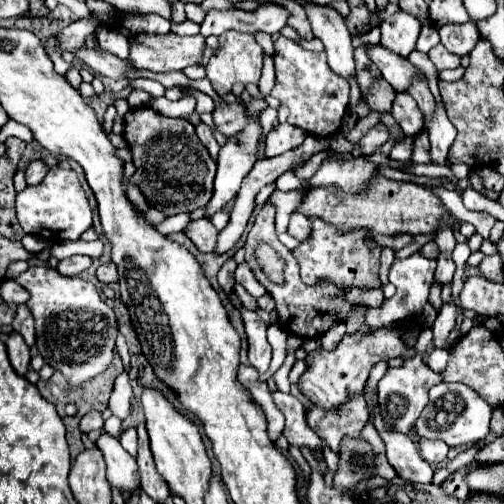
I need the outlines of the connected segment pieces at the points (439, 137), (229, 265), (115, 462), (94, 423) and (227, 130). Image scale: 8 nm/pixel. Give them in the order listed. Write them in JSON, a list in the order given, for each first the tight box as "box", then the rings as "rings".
[{"box":[426,101,456,165],"rings":[[[436,101],[434,117],[430,117],[430,125],[426,125],[426,131],[430,135],[430,157],[432,157],[432,163],[444,165],[446,157],[448,157],[448,149],[456,139],[456,129],[448,121],[442,101]]]},{"box":[218,257,236,295],"rings":[[[230,257],[230,259],[222,265],[222,269],[218,271],[218,283],[220,283],[220,287],[222,287],[222,291],[224,291],[226,295],[234,293],[234,269],[236,269],[236,263],[234,263],[234,259]]]},{"box":[96,435,140,495],"rings":[[[102,435],[96,441],[96,445],[102,449],[108,465],[108,483],[120,491],[134,495],[140,489],[136,459],[130,453],[126,453],[120,441],[112,435]]]},{"box":[80,411,104,431],"rings":[[[90,411],[82,417],[80,421],[80,431],[92,431],[92,429],[102,429],[104,427],[104,417],[100,411]]]},{"box":[212,103,248,137],"rings":[[[218,103],[212,111],[212,117],[214,117],[214,127],[226,137],[232,137],[238,131],[242,131],[248,121],[242,103]]]}]

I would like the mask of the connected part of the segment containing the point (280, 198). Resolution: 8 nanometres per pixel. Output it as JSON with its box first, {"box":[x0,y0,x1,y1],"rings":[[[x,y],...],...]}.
{"box":[268,189,302,233],"rings":[[[296,189],[296,191],[288,191],[288,193],[282,193],[282,191],[274,191],[270,197],[268,197],[268,203],[272,203],[276,207],[276,233],[284,233],[286,227],[288,227],[288,219],[290,215],[294,213],[294,207],[298,205],[296,199],[302,197],[302,189]]]}

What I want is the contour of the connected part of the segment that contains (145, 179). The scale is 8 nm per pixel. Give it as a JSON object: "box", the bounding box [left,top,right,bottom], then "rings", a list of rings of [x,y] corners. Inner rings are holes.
{"box":[122,107,216,217],"rings":[[[138,107],[124,115],[124,139],[132,151],[136,173],[128,179],[124,177],[122,183],[134,183],[154,209],[170,217],[178,213],[192,213],[194,209],[208,205],[212,197],[216,161],[198,141],[192,123],[186,119],[164,117],[150,107]]]}

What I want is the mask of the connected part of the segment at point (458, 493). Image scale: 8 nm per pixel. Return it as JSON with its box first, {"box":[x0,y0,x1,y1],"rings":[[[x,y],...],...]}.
{"box":[440,465,470,499],"rings":[[[466,465],[466,467],[454,471],[452,475],[448,475],[448,479],[440,487],[446,489],[446,493],[450,493],[452,497],[466,499],[470,495],[470,489],[466,489],[466,469],[470,469],[470,465]]]}

